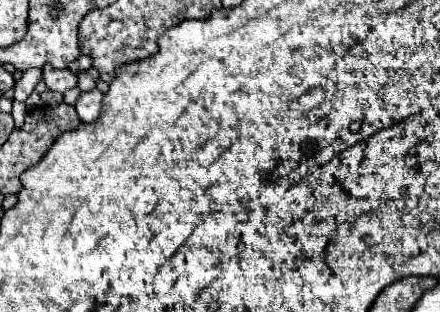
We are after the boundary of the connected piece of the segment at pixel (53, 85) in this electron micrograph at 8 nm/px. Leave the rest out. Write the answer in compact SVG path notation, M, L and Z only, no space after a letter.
M44 65L42 77L44 77L44 83L50 91L64 93L64 91L76 87L76 73L72 73L70 69L56 69L52 65Z

